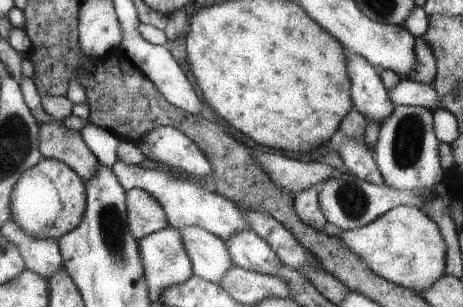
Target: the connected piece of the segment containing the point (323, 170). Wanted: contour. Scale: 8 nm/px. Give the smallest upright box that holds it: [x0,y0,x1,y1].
[252,149,337,194]

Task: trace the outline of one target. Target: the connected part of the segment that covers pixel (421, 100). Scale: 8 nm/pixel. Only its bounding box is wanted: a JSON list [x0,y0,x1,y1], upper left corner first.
[388,78,440,112]

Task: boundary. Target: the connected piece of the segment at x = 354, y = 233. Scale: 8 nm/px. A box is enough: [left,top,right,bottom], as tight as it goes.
[337,205,447,291]

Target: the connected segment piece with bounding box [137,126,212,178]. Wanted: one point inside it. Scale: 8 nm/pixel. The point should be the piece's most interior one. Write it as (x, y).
(166, 145)

